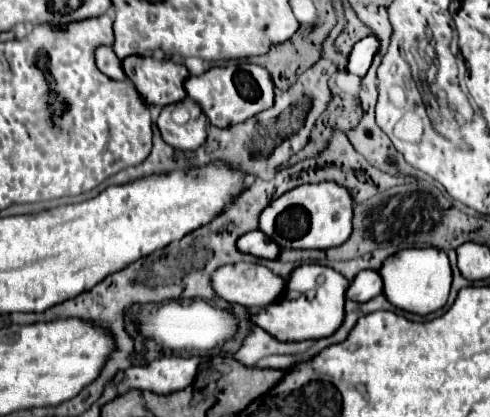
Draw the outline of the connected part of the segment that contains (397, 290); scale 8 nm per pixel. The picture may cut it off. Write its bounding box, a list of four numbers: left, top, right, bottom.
[377,248,451,316]

